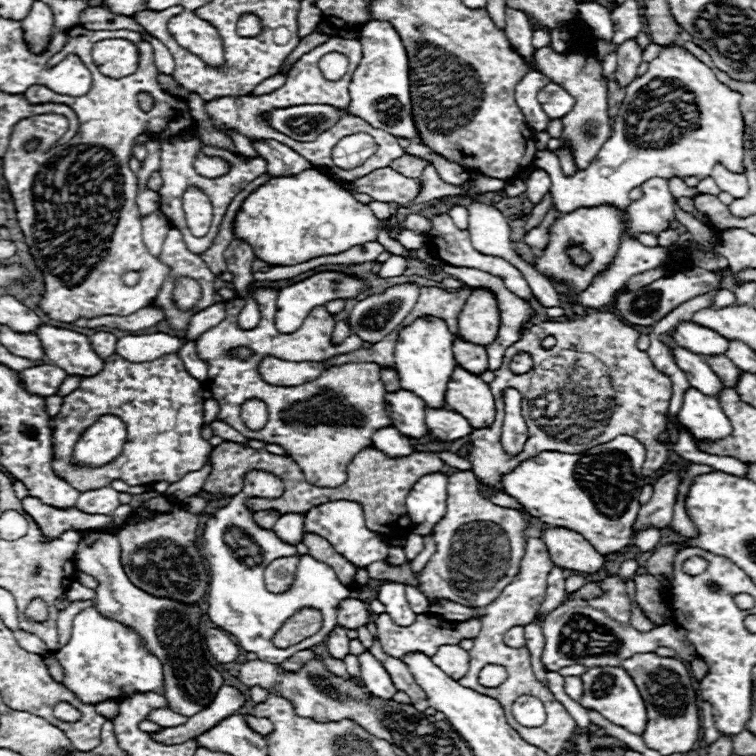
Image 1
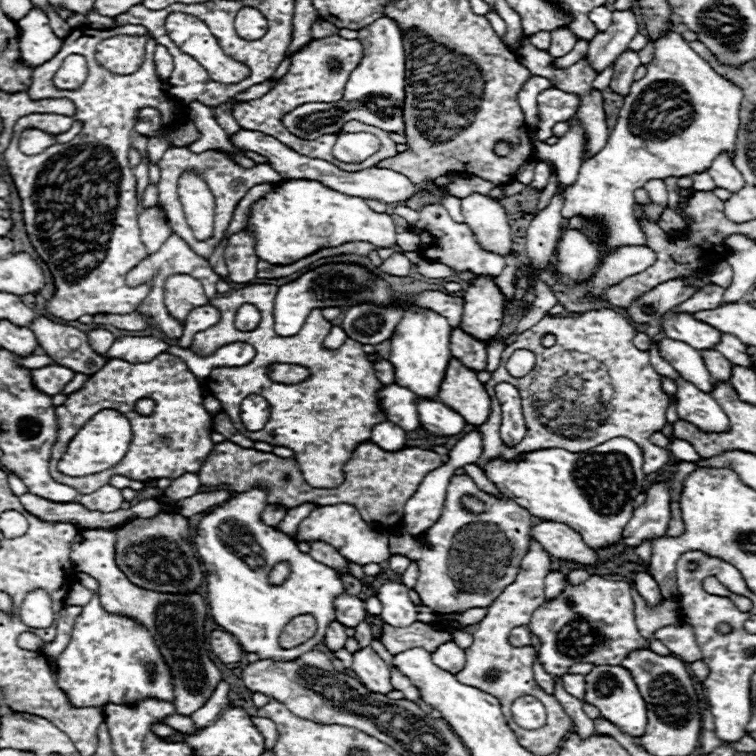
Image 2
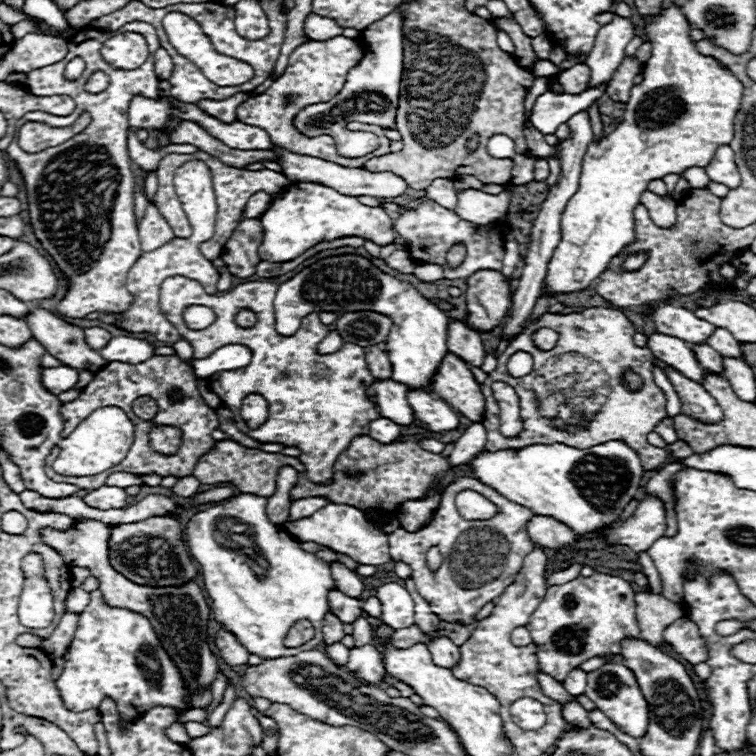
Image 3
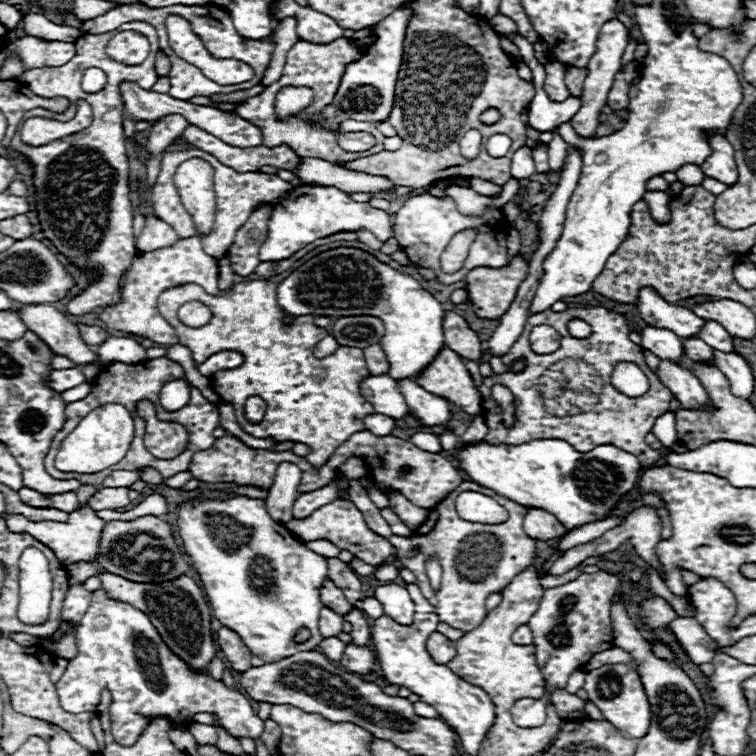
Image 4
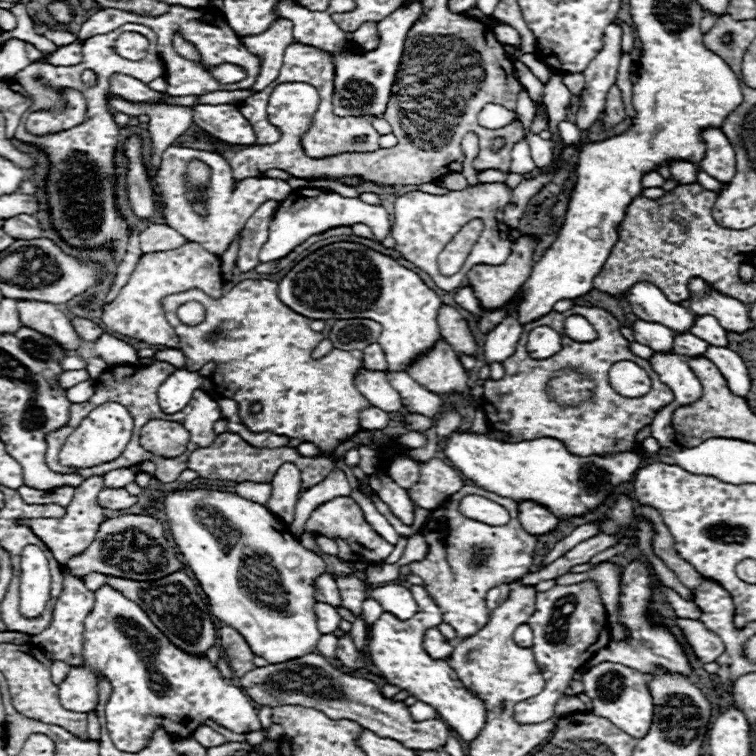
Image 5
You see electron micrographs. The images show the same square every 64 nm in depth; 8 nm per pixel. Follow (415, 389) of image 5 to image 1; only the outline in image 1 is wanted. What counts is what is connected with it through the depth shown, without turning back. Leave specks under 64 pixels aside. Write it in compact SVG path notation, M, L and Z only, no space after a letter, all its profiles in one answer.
M426 408L426 424L430 434L442 442L454 442L460 438L468 438L472 434L472 426L458 412L446 408Z

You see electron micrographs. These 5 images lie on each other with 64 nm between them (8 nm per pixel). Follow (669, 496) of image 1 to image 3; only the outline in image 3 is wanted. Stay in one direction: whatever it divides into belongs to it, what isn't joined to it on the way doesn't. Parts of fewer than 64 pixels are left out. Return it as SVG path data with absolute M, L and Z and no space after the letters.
M646 496L634 514L614 528L606 540L610 544L626 544L634 552L648 550L666 530L666 510L658 496Z

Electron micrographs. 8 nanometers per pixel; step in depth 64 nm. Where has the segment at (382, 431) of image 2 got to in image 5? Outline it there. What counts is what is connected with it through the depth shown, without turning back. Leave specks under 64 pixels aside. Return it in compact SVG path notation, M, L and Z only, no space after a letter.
M370 406L368 410L362 410L360 424L364 430L384 430L390 424L390 416L386 412L382 412L380 408Z

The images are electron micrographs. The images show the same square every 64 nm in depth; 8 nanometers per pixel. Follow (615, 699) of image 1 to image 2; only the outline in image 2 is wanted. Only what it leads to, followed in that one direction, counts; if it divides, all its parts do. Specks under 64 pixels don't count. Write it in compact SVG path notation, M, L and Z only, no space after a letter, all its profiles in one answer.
M622 666L616 668L594 668L590 674L584 676L586 678L586 694L584 694L584 702L596 706L600 710L600 714L612 722L614 726L618 726L622 732L630 734L630 736L642 736L646 730L646 702L638 692L638 686L634 684L630 672Z

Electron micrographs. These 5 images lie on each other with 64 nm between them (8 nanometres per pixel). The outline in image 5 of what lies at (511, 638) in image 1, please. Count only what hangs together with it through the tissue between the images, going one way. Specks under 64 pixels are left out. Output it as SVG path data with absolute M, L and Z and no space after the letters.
M522 624L522 626L518 626L516 628L516 632L514 632L514 642L518 644L518 646L532 646L532 628L528 626L528 624Z

